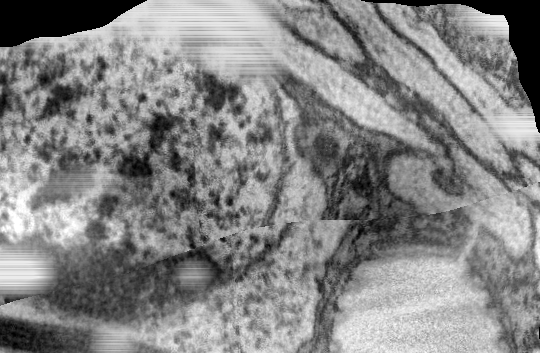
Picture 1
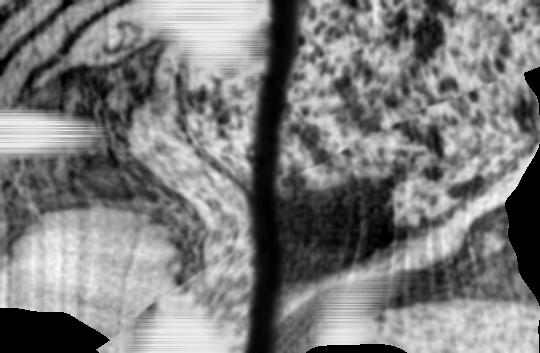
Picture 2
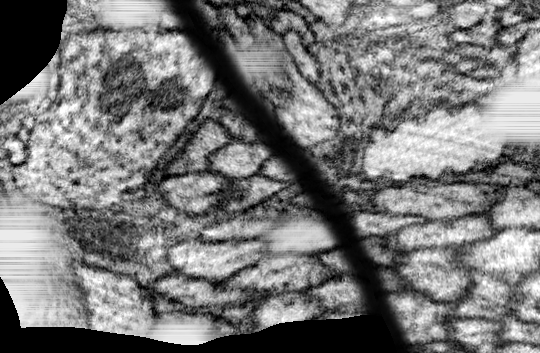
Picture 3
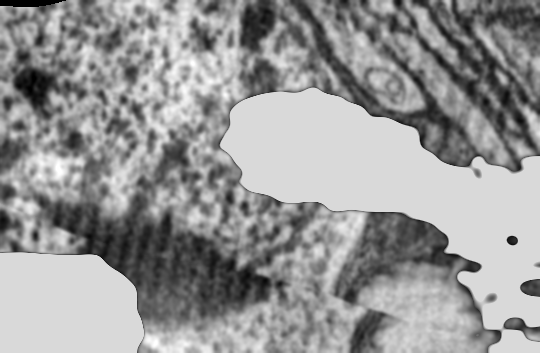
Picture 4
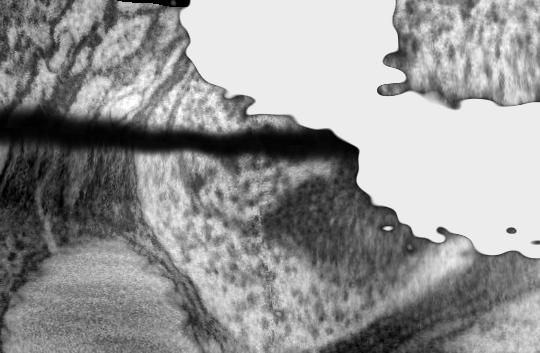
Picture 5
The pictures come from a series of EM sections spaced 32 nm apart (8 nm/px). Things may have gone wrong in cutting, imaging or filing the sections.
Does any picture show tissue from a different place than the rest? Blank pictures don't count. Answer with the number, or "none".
3

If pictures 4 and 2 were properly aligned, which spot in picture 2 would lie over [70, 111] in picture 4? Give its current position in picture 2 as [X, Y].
[392, 68]

